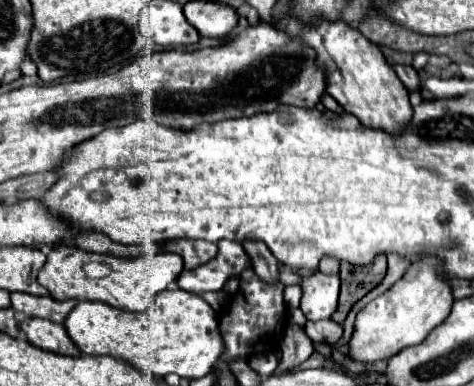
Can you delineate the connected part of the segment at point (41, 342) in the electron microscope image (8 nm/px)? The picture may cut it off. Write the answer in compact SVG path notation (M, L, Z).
M22 319L20 321L20 329L24 331L26 339L46 351L54 351L60 355L80 355L78 347L74 345L74 341L68 337L66 329L62 323L54 323L54 321L46 321L46 319Z

